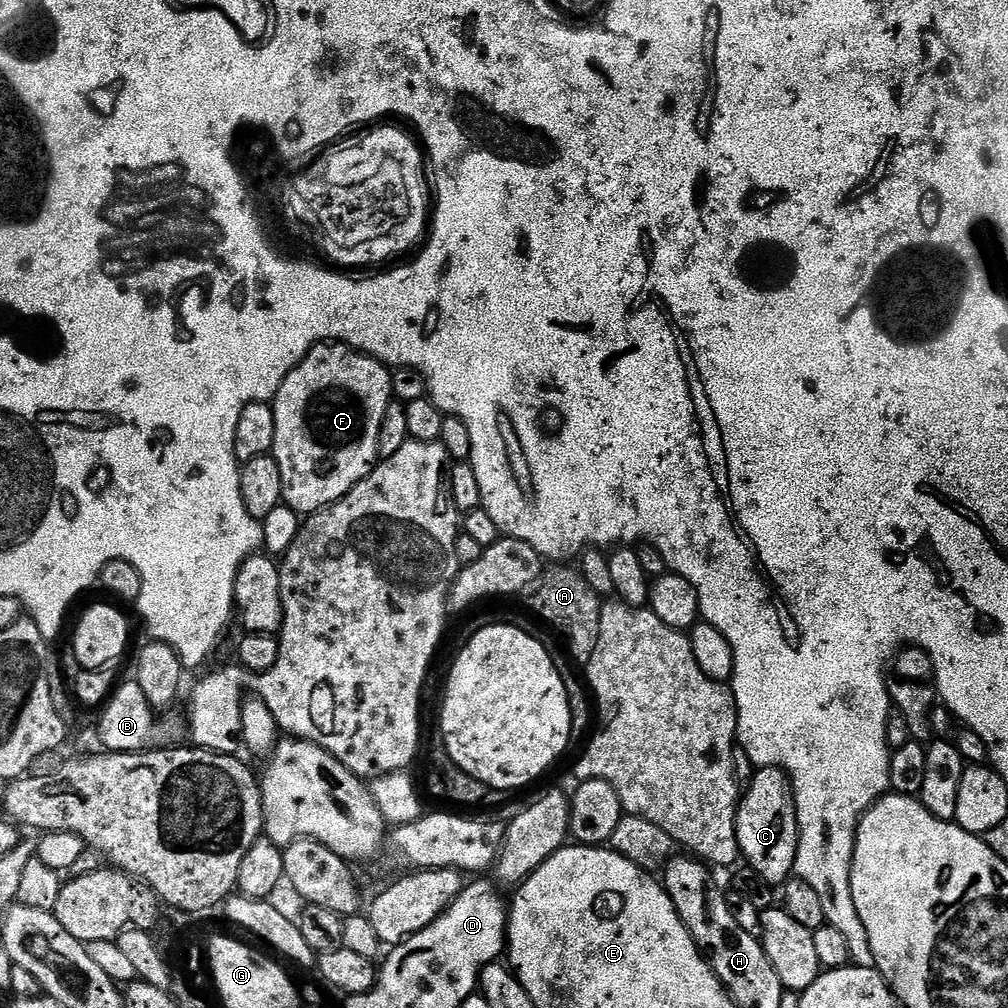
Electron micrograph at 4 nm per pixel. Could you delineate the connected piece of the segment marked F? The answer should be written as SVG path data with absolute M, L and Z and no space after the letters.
M325 342L310 349L308 357L287 376L278 390L276 399L271 401L274 414L274 446L270 455L278 462L278 470L282 470L283 503L293 508L297 514L321 512L322 509L337 504L355 484L365 480L378 463L378 434L382 430L382 418L386 418L386 410L393 400L392 372L385 365L379 364L372 356L365 356L363 352L357 352L356 349L339 342Z

